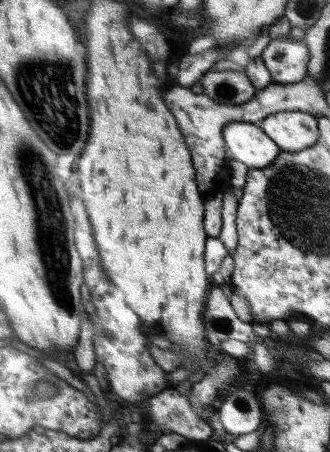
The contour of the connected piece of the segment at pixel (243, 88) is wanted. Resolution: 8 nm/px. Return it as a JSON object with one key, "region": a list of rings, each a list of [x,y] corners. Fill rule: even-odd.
{"region":[[[209,70],[200,82],[203,84],[204,94],[219,103],[244,104],[257,93],[244,71]]]}

